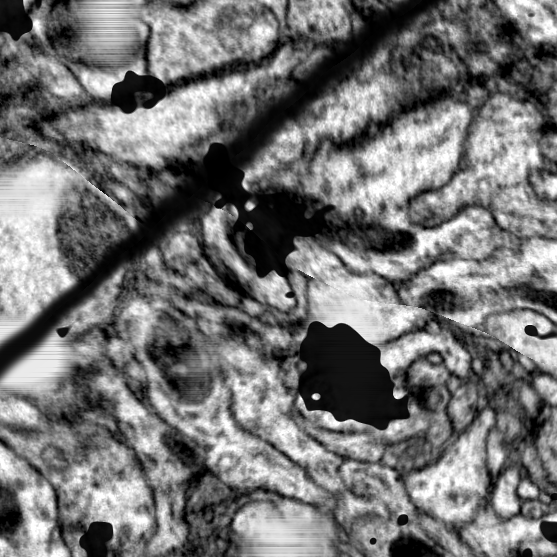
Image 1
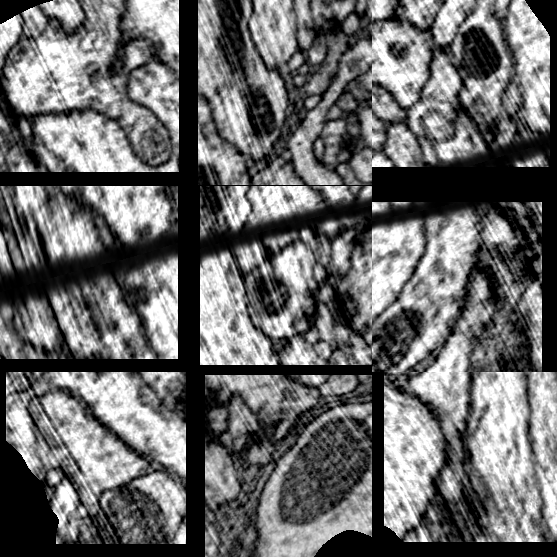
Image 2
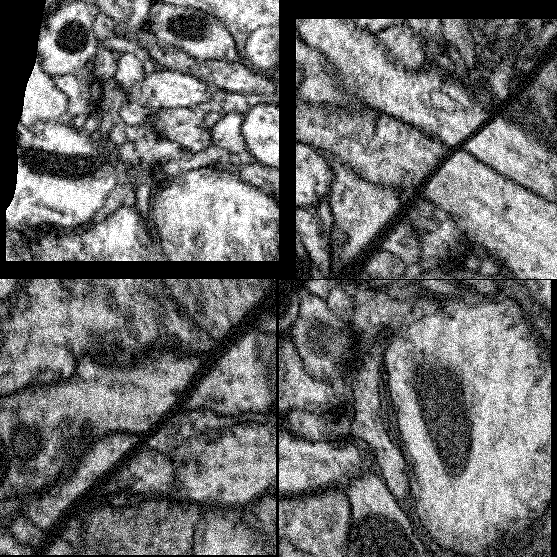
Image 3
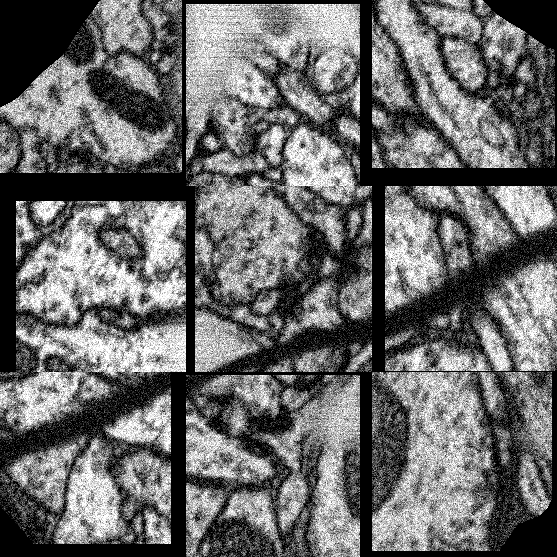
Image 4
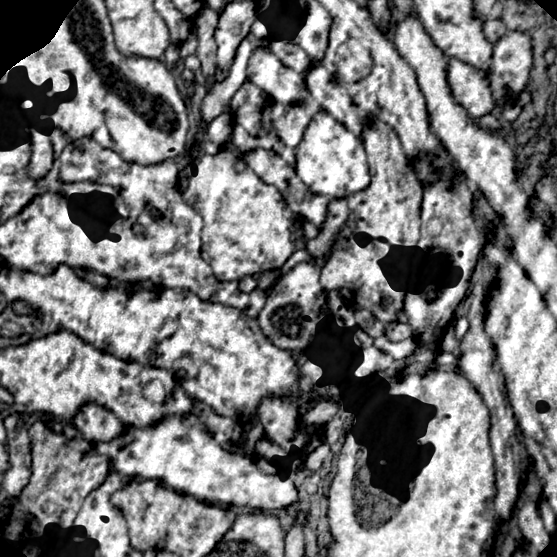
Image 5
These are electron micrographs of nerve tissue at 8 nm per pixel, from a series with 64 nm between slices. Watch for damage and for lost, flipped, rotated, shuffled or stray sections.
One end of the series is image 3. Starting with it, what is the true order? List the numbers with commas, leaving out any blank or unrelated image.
3, 4, 5, 2, 1

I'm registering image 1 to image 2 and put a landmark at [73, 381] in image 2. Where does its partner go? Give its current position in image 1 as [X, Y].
[274, 68]

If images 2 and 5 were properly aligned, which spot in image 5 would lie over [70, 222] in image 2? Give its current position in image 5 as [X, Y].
[60, 289]

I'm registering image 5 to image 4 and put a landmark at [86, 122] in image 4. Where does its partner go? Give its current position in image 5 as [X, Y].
[94, 114]

